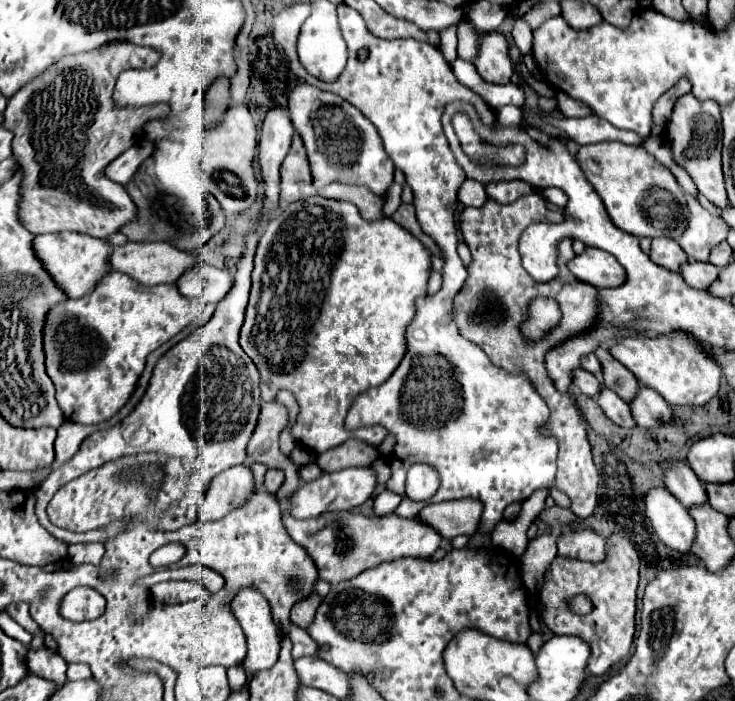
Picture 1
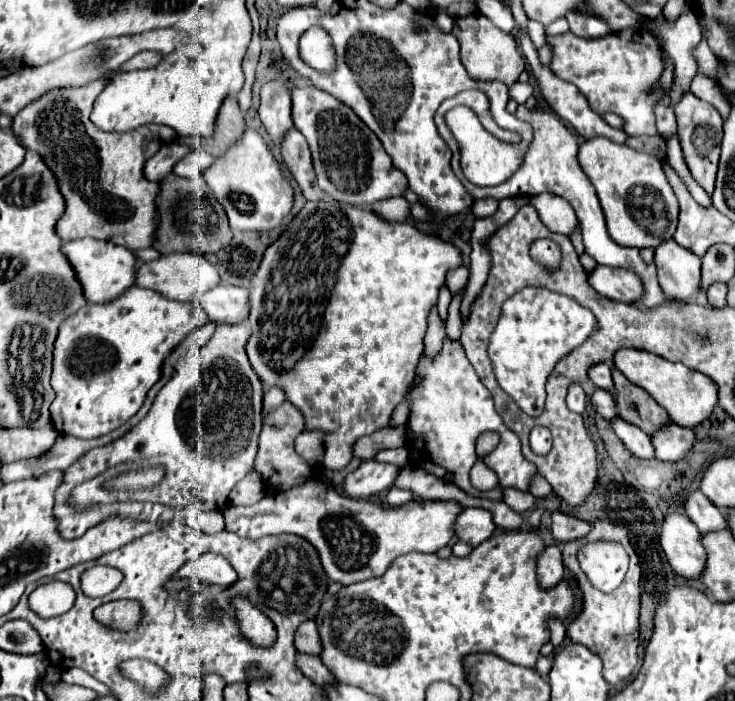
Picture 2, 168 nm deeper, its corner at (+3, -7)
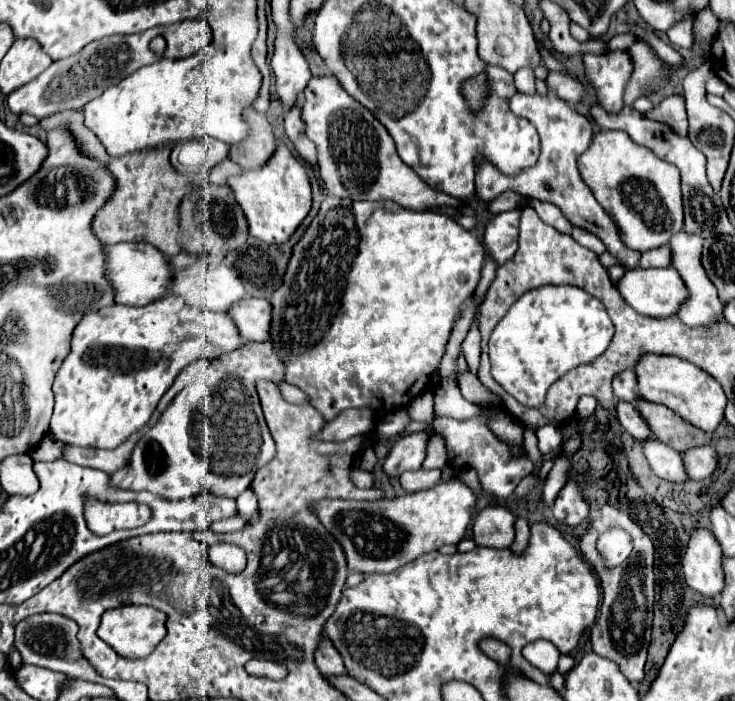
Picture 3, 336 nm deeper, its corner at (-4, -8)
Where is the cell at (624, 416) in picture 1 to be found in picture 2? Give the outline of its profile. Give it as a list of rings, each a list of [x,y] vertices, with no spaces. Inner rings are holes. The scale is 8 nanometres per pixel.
[[[623,419],[611,421],[611,427],[635,457],[639,457],[639,459],[655,459],[651,437],[647,433],[643,433],[639,427],[635,427],[635,425],[631,425],[631,423],[623,421]]]

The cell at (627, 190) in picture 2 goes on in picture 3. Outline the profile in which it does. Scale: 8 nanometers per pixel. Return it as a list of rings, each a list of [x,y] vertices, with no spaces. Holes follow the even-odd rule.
[[[600,130],[590,148],[578,158],[578,168],[596,200],[618,226],[618,234],[628,248],[638,252],[660,248],[682,230],[680,174],[672,164],[664,164],[664,160],[648,152],[648,148],[632,144],[626,132]]]

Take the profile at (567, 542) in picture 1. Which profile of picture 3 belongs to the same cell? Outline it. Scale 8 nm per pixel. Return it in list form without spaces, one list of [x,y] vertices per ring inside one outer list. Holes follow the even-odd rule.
[[[572,482],[560,490],[560,494],[552,506],[552,512],[554,512],[554,518],[566,526],[578,526],[590,516],[588,504],[586,504],[582,492]]]

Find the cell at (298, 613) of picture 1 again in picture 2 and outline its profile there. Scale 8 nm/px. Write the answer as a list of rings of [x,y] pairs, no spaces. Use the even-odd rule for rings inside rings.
[[[305,621],[299,625],[295,633],[295,647],[299,653],[305,653],[305,655],[321,655],[323,645],[321,645],[321,637],[317,633],[315,621]]]

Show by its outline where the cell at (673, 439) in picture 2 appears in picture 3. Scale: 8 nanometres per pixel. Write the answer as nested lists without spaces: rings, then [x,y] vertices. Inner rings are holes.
[[[710,444],[690,448],[682,454],[684,468],[692,480],[706,480],[716,468],[716,450]]]

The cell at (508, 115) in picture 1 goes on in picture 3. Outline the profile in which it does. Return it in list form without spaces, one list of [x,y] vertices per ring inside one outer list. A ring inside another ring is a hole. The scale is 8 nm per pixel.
[[[522,68],[522,72],[514,74],[516,78],[516,90],[520,94],[536,94],[536,78],[534,78],[534,70],[532,68]]]

